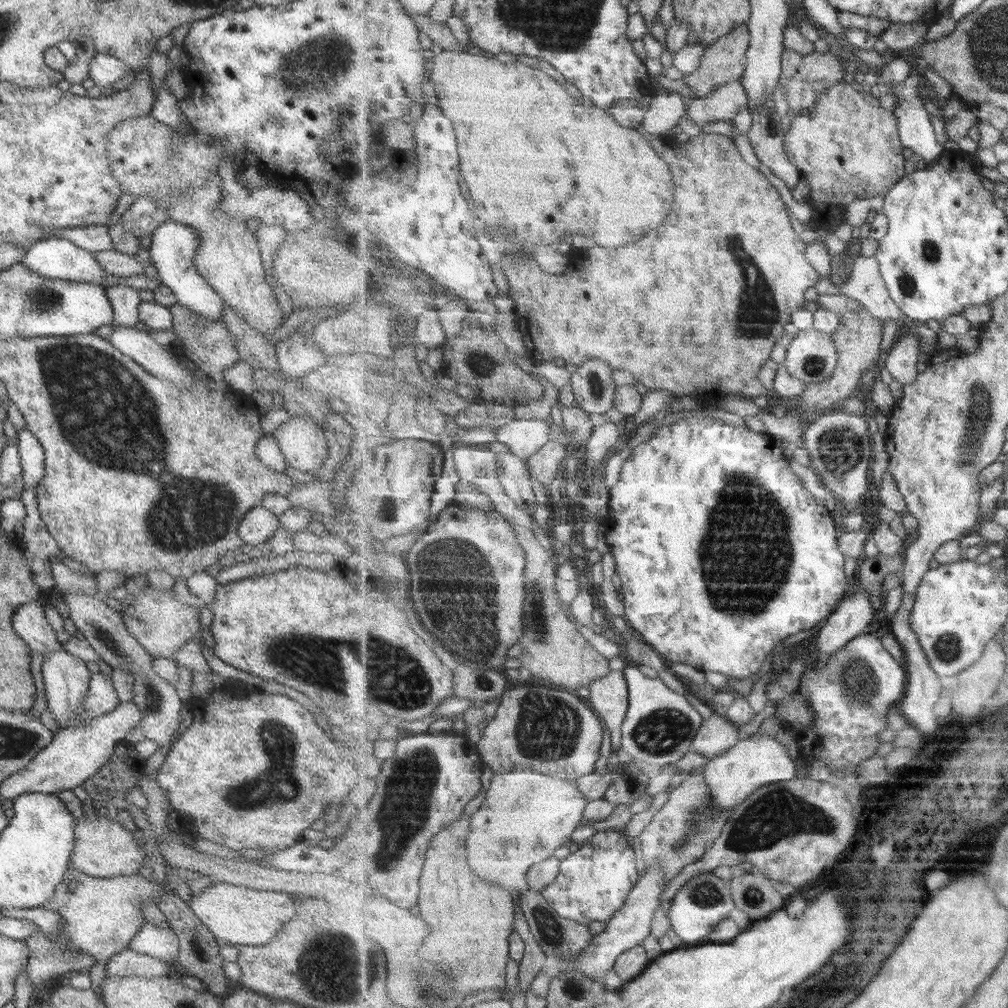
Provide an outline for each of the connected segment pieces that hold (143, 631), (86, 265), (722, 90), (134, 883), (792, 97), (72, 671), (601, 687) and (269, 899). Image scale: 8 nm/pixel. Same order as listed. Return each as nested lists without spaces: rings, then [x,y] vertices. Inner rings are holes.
[[[147,585],[141,595],[131,595],[133,603],[122,613],[125,630],[150,654],[152,658],[171,659],[192,638],[200,634],[198,613],[194,608],[182,604],[174,597],[172,588],[161,592]]]
[[[47,236],[39,238],[17,263],[22,264],[29,272],[34,272],[37,276],[43,278],[87,282],[104,287],[103,276],[106,275],[106,272],[100,267],[94,253],[79,248],[63,237]]]
[[[734,81],[719,86],[709,97],[691,100],[686,105],[686,114],[697,126],[719,120],[734,120],[743,106],[749,107],[750,101],[745,88],[740,82]]]
[[[68,867],[71,880],[67,886],[67,899],[65,906],[58,908],[57,914],[64,920],[62,923],[62,937],[47,935],[51,942],[67,950],[69,954],[87,954],[95,960],[94,965],[88,970],[91,982],[90,989],[99,998],[100,985],[105,977],[105,964],[108,958],[116,952],[128,949],[135,934],[145,925],[139,912],[141,902],[157,904],[162,886],[155,881],[150,881],[139,874],[128,877],[95,878],[83,874],[77,869]]]
[[[785,47],[782,56],[782,74],[779,78],[781,88],[785,90],[785,100],[796,115],[801,115],[806,109],[817,104],[821,94],[828,89],[837,87],[841,81],[848,76],[843,65],[843,61],[833,54],[814,52],[813,54],[804,55]]]
[[[62,648],[45,656],[40,671],[44,686],[43,692],[47,699],[47,710],[53,714],[58,727],[66,728],[68,724],[72,724],[72,718],[83,708],[83,698],[87,694],[91,674],[85,668],[85,662],[73,658]]]
[[[611,670],[607,676],[594,680],[588,688],[591,692],[589,701],[593,705],[593,709],[597,710],[597,713],[601,714],[602,720],[605,721],[611,734],[610,749],[617,755],[617,751],[622,748],[622,729],[630,705],[630,692],[624,671]]]
[[[214,882],[197,895],[191,895],[189,910],[209,930],[213,938],[231,946],[261,946],[275,937],[285,918],[293,918],[293,900],[277,898],[277,892],[253,890],[223,882]]]

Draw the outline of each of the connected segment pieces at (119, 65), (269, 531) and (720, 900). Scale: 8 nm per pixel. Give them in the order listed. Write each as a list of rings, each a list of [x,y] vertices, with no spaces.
[[[95,53],[87,63],[87,75],[95,86],[112,87],[126,74],[128,68],[120,60],[108,54]]]
[[[254,507],[238,524],[236,533],[245,545],[256,546],[271,538],[280,526],[278,517],[262,507]]]
[[[714,873],[697,875],[688,880],[678,894],[671,901],[671,909],[667,916],[671,922],[671,936],[675,942],[683,940],[685,944],[697,944],[703,938],[707,938],[710,932],[714,932],[721,922],[729,919],[729,914],[736,908],[733,902],[732,890],[728,882],[723,881]]]

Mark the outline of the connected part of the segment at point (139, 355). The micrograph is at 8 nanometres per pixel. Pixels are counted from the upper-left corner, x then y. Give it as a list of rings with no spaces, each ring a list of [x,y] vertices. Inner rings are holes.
[[[113,326],[108,337],[115,350],[134,360],[147,372],[167,379],[180,389],[190,385],[188,370],[176,361],[175,355],[149,337],[148,332],[138,331],[135,327]]]

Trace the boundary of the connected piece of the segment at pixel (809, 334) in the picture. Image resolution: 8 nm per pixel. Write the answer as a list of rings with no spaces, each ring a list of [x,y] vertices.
[[[817,329],[800,330],[786,345],[788,373],[807,385],[828,380],[840,364],[833,338]]]

